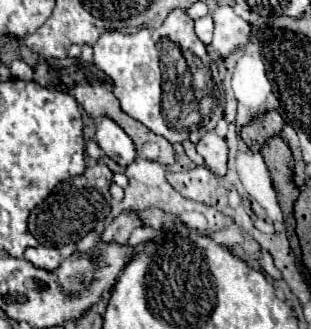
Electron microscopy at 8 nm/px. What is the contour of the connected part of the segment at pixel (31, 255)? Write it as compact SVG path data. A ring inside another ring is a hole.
M46 246L28 248L24 252L24 258L30 264L34 264L36 268L42 268L42 270L48 270L48 272L54 272L62 262L62 256L60 256L58 248L46 248Z

